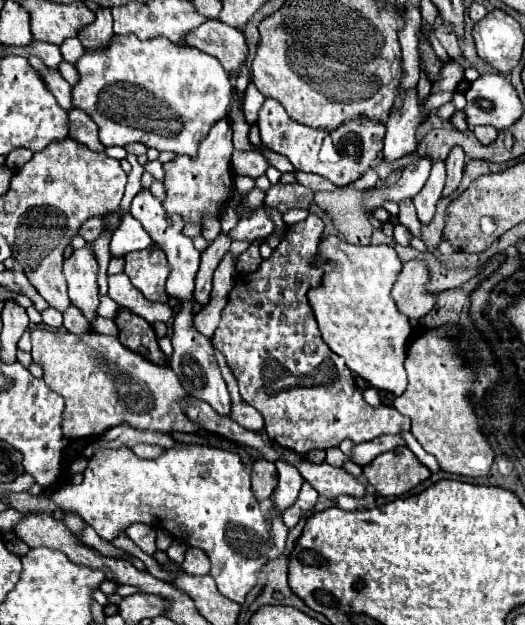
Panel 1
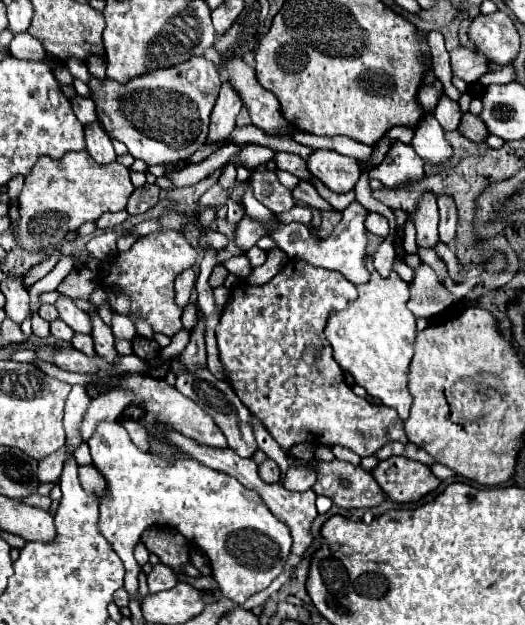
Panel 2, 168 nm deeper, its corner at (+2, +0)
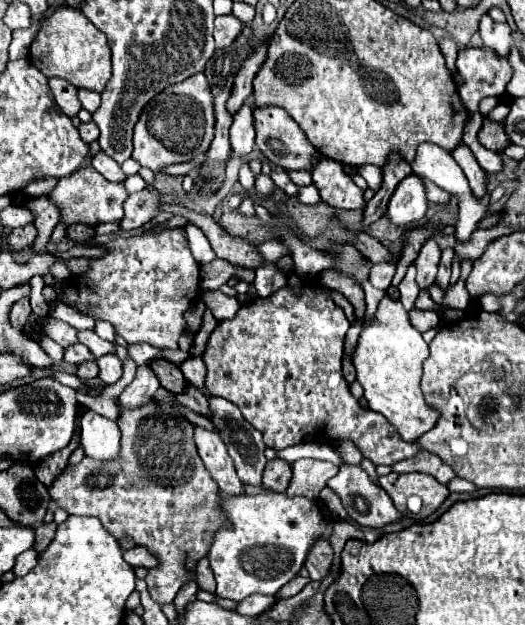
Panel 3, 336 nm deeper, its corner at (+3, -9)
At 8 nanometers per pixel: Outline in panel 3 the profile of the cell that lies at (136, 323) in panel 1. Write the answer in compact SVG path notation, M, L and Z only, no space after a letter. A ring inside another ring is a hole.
M152 359L150 369L158 377L160 385L172 393L180 393L184 389L184 375L180 373L180 367L166 361L166 359Z

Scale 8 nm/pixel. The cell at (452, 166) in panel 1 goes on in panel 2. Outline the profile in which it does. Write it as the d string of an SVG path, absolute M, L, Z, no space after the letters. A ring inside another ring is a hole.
M439 196L437 198L437 204L439 204L439 214L441 214L441 220L439 220L439 236L441 236L441 242L443 244L449 244L455 238L457 210L455 210L455 204L453 204L451 196Z

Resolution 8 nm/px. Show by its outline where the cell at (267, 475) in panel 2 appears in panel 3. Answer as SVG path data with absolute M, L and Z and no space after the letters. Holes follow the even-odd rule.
M282 459L268 461L264 475L262 475L262 487L268 491L286 491L290 477L292 477L290 463L286 463Z

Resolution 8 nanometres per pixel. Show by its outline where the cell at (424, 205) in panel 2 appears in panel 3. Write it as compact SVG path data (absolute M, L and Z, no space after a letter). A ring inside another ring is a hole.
M430 237L426 239L426 243L422 245L414 265L418 269L418 275L416 275L416 283L420 289L428 289L434 279L436 279L436 273L438 273L438 261L440 261L440 247L438 243Z

